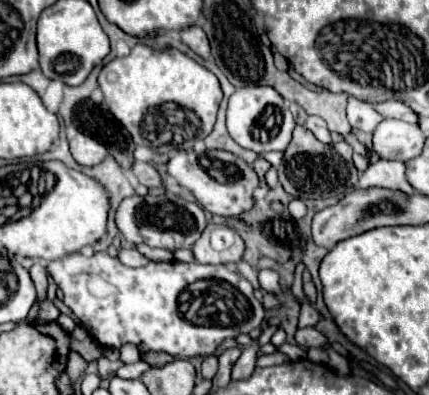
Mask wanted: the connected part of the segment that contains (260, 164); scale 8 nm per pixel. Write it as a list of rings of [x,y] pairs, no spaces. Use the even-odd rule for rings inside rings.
[[[259,155],[259,157],[255,159],[255,163],[253,163],[253,169],[255,169],[257,177],[259,177],[261,187],[265,185],[265,173],[269,171],[269,167],[271,167],[271,163],[269,163],[269,161],[265,161],[265,159],[263,159],[263,155]]]

